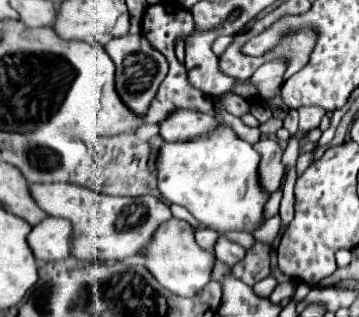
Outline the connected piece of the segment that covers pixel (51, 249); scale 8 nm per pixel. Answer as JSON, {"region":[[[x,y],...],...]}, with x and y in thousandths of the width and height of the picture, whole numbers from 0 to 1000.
{"region":[[[128,685],[95,710],[78,754],[106,823],[173,823],[201,804],[201,703],[162,685]]]}

